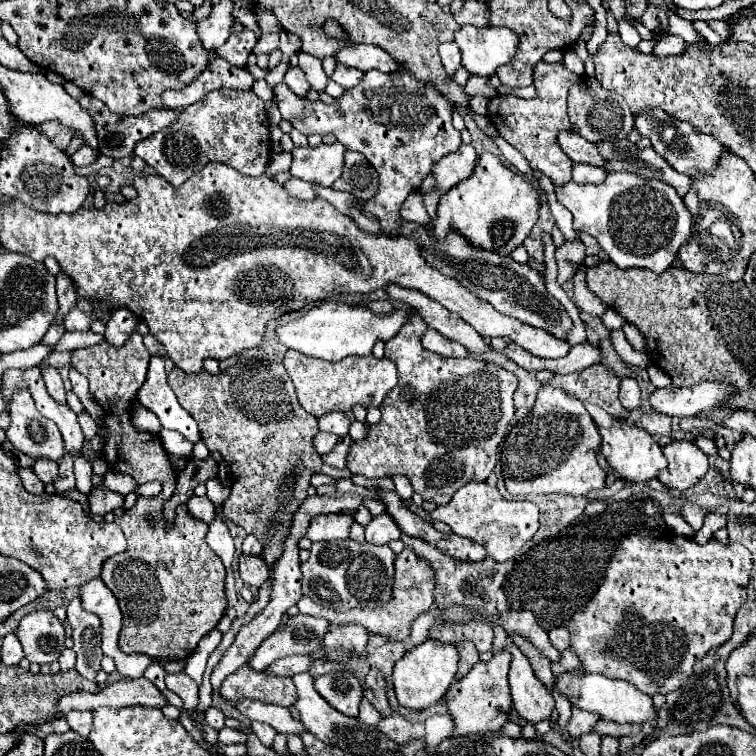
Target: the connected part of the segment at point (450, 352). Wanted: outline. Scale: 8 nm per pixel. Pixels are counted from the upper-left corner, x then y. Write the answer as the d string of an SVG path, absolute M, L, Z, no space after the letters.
M432 328L422 336L422 342L424 342L424 348L426 348L426 350L436 352L436 354L440 354L440 356L444 356L444 358L448 358L448 356L464 358L464 356L468 356L468 350L466 350L460 342L450 340L450 338L442 336L440 332L436 332L436 330L432 330Z

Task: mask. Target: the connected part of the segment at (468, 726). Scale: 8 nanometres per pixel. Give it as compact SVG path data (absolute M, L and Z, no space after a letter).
M504 650L496 654L490 662L476 662L464 678L456 680L450 686L450 696L446 698L446 706L454 720L452 736L498 732L510 720L512 696L508 686L508 666L510 666L510 654Z

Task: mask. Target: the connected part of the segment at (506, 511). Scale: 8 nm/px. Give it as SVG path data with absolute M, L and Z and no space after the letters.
M468 482L462 486L448 504L438 506L432 512L432 520L446 522L454 534L460 534L472 542L478 542L488 550L488 556L496 562L506 562L536 534L538 530L538 506L524 500L506 500L496 486L486 482Z

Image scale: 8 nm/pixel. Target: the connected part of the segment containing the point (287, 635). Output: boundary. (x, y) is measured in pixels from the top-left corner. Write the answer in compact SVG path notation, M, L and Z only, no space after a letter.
M304 614L288 618L288 622L282 624L278 632L268 636L268 640L260 644L254 658L250 660L250 666L262 672L278 658L286 658L292 654L304 654L314 660L326 660L324 636L328 628L330 624L322 618L312 618Z

